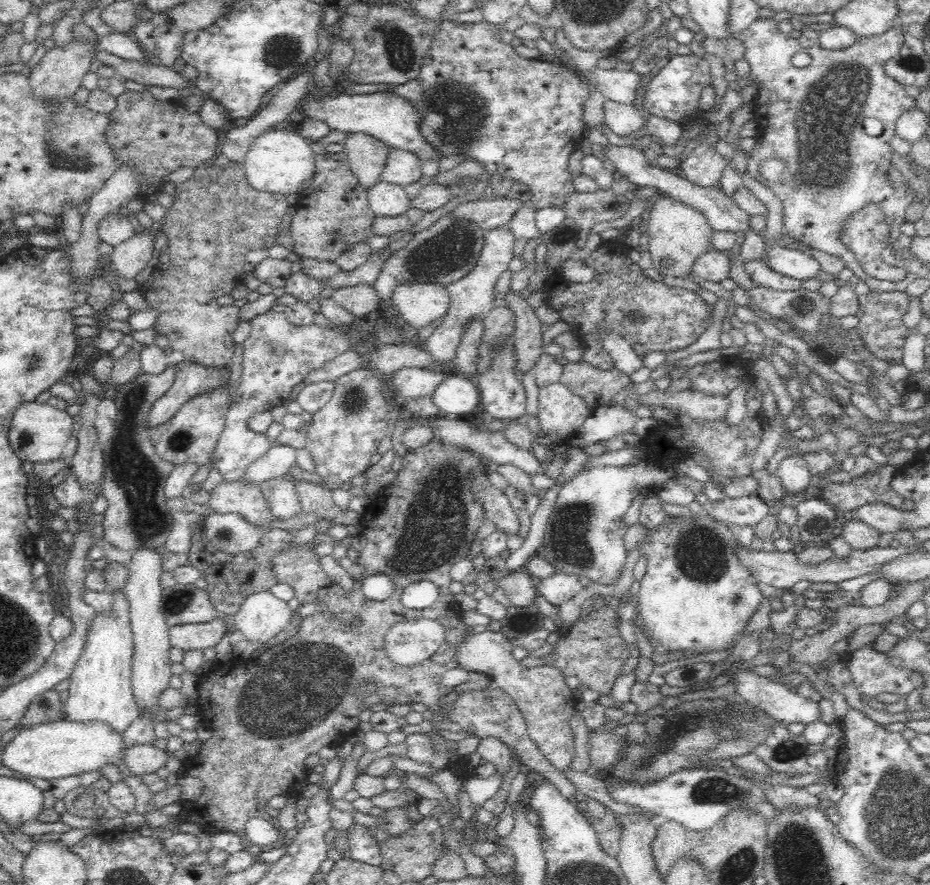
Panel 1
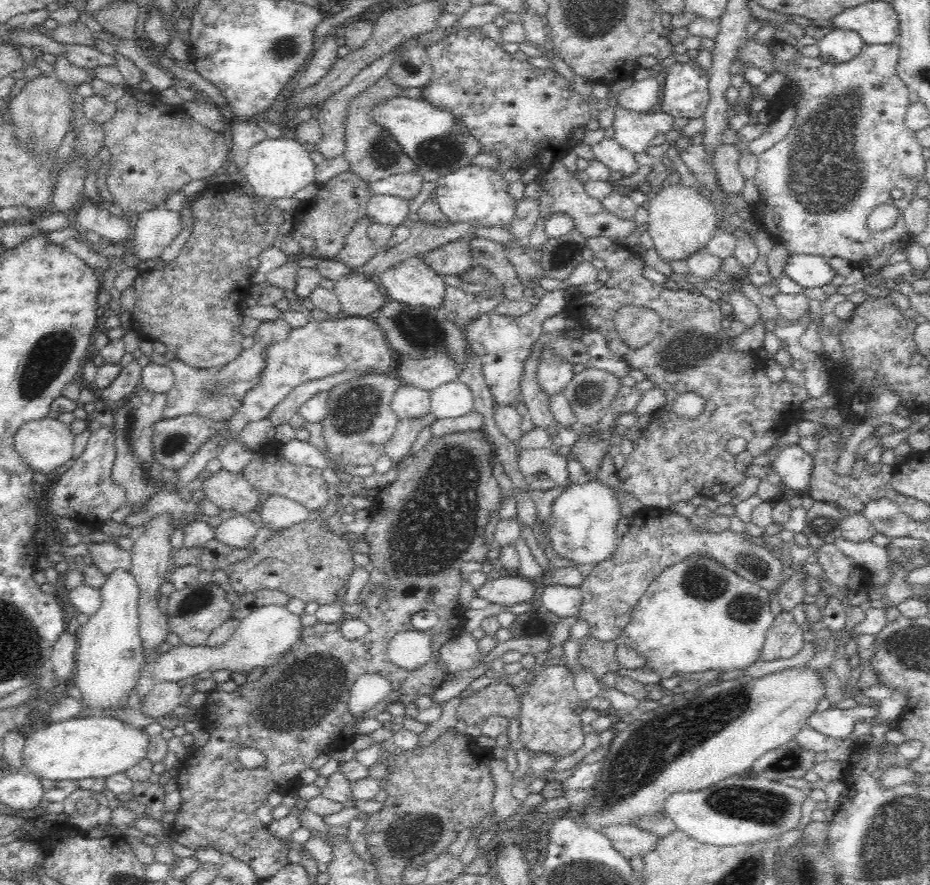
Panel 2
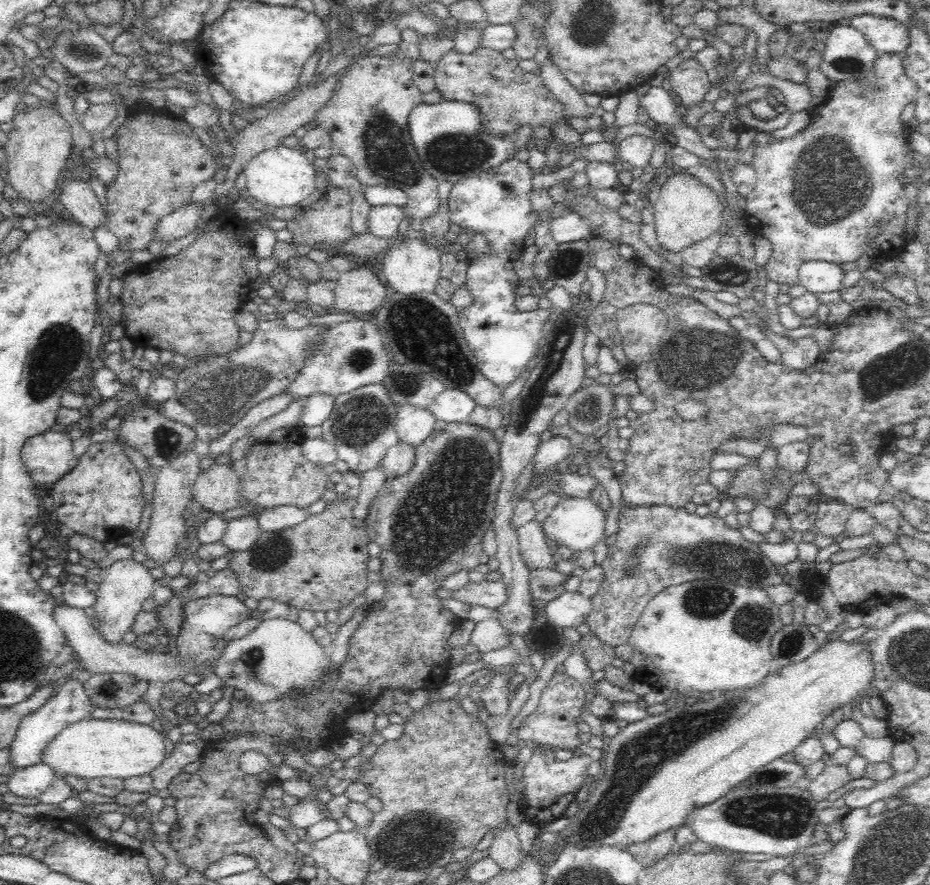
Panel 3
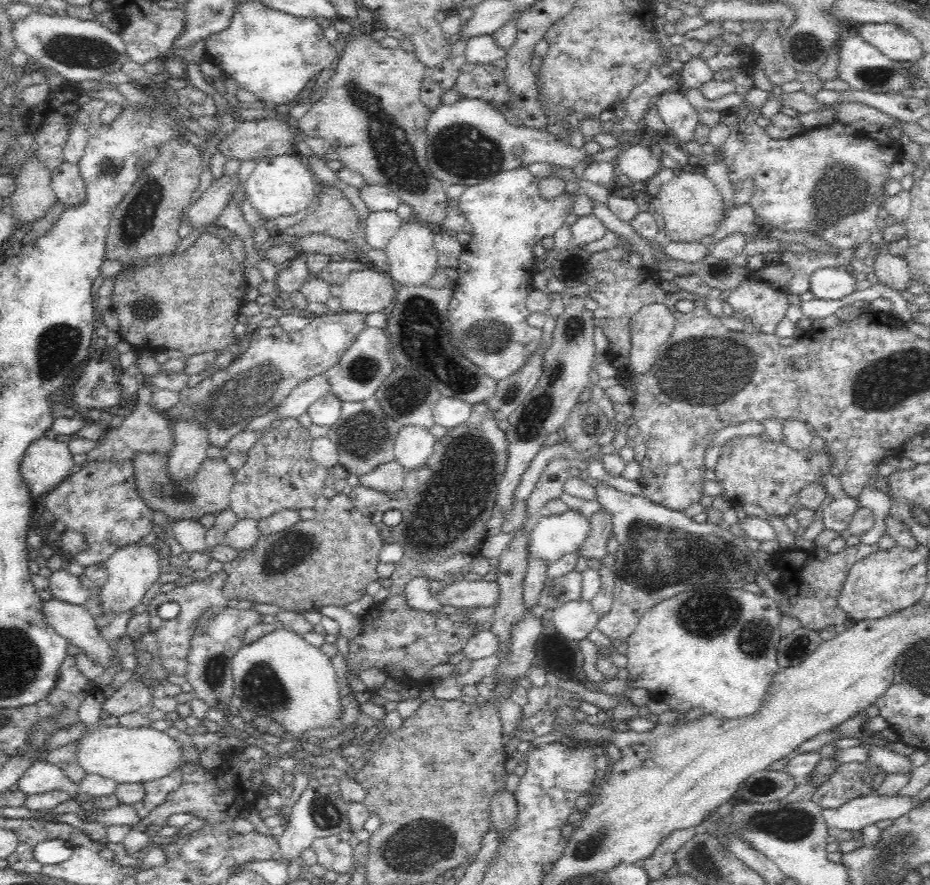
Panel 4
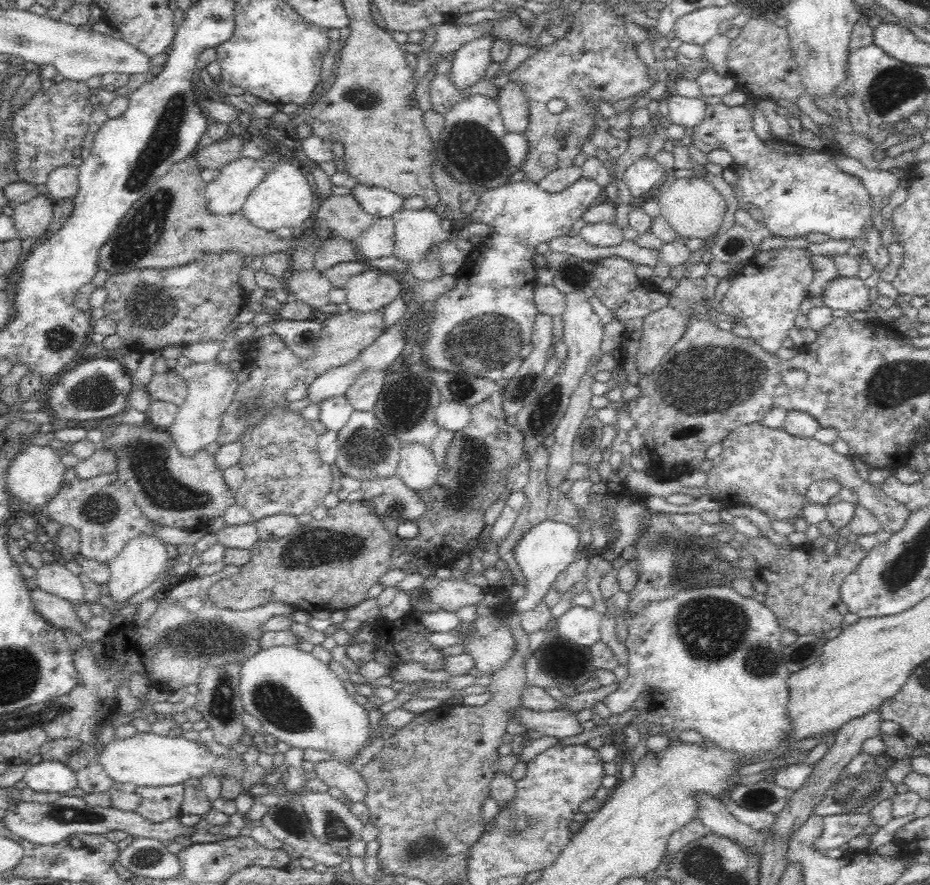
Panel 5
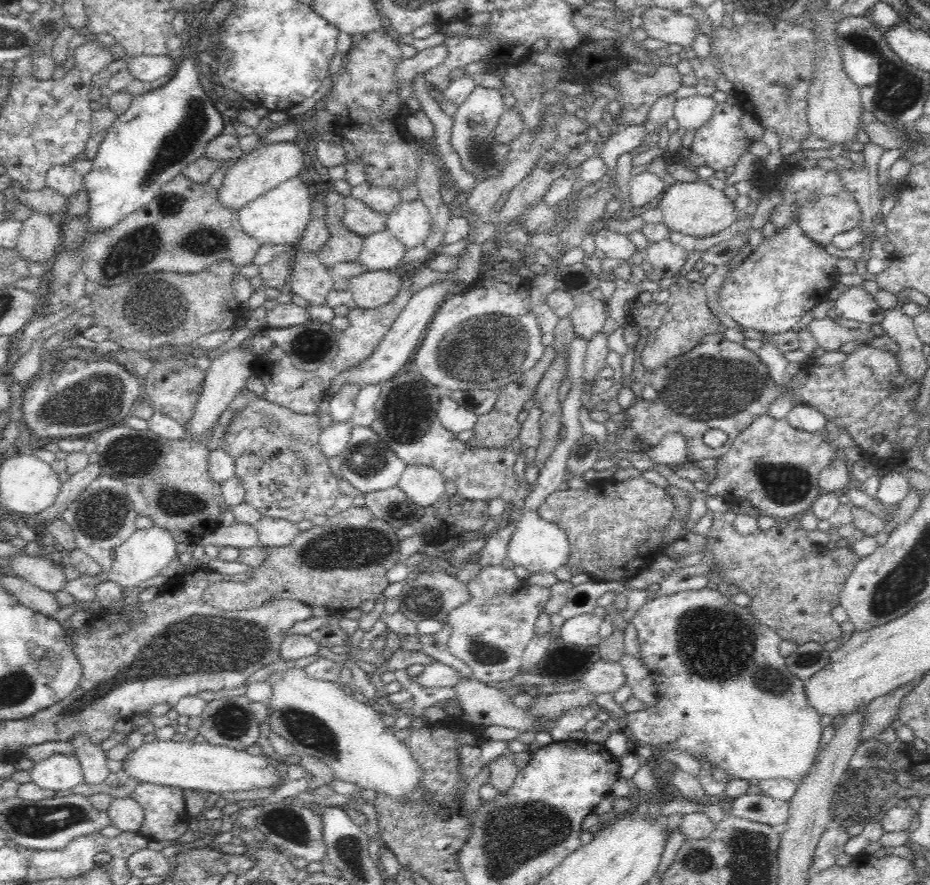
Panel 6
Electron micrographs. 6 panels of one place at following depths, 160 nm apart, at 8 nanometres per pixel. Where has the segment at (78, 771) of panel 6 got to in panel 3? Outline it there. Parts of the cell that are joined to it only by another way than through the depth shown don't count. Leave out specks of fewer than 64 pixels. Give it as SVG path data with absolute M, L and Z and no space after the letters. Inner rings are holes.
M42 762L17 770L7 780L7 786L9 792L19 796L18 798L36 798L56 779L57 773L54 772L54 769Z

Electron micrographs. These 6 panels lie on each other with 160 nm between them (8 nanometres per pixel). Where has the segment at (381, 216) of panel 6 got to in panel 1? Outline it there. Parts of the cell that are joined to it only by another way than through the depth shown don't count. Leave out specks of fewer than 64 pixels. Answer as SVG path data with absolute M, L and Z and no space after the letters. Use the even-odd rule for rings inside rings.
M344 153L315 154L315 173L312 184L312 194L306 198L299 197L300 208L295 208L290 232L294 245L295 258L318 259L335 262L336 258L346 252L350 246L372 236L372 226L375 215L369 210L369 189L362 186L350 172Z

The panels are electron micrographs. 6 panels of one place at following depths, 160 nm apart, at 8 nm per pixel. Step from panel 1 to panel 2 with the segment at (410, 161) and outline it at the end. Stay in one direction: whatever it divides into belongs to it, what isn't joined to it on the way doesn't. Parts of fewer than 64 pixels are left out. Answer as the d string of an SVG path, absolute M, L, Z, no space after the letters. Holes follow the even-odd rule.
M422 171L389 176L370 184L370 194L374 196L395 196L407 202L420 194L422 186Z

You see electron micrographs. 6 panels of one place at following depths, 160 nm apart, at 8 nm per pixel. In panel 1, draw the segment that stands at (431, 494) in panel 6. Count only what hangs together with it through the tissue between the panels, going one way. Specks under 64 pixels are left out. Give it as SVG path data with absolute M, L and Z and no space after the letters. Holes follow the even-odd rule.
M404 367L395 371L393 385L397 392L396 403L401 407L422 397L430 397L446 374L432 368Z

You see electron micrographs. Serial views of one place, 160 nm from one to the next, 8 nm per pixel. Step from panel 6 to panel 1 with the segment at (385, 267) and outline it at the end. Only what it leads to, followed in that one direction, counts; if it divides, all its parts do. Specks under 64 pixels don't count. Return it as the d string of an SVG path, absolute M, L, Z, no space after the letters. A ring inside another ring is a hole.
M378 181L369 189L369 210L378 218L404 216L412 208L404 189L396 184Z

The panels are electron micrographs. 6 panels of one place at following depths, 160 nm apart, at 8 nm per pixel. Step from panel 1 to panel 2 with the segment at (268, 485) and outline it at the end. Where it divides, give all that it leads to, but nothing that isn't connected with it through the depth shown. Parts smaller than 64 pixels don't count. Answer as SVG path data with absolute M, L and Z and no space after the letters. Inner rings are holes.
M269 496L264 499L260 512L261 526L281 531L308 520L310 511L285 496Z

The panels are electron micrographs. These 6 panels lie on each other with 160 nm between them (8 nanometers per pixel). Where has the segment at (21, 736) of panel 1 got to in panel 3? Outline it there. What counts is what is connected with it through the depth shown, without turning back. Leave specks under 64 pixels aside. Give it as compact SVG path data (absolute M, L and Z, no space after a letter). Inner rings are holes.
M86 718L67 726L42 755L43 762L57 774L73 774L82 778L114 777L129 779L150 775L166 760L165 738L151 725L116 719Z

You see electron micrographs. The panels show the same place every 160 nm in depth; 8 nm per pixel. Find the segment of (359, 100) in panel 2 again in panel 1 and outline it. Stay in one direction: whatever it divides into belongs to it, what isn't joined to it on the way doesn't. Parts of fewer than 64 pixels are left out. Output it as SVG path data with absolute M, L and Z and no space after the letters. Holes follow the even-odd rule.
M348 133L342 145L348 168L362 186L369 188L380 181L392 148L361 133Z

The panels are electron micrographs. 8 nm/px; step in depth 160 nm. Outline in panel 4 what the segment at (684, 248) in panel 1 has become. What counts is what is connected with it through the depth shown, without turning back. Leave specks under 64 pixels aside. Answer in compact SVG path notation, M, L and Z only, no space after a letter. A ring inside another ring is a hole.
M695 166L684 169L657 192L659 211L666 223L668 240L698 243L704 236L712 236L724 220L725 207L719 190L701 169Z

